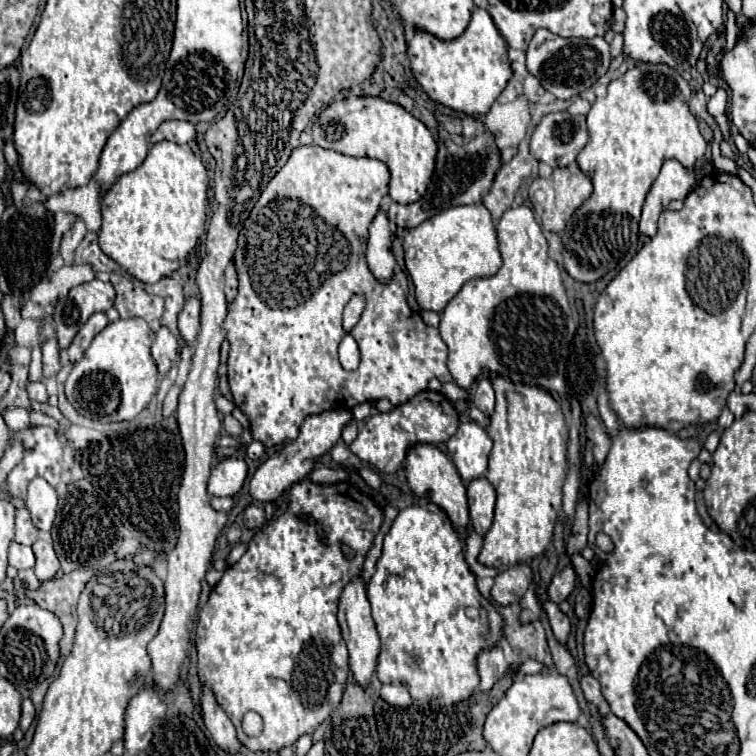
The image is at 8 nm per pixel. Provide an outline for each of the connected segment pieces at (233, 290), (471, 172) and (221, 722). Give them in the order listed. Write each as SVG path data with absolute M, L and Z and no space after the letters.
M229 263L227 269L225 269L225 297L227 297L227 303L233 303L235 295L237 295L237 273L235 273L233 263Z
M437 115L439 121L439 153L437 153L437 165L433 173L433 181L427 189L427 193L411 205L399 205L391 203L387 209L389 221L397 225L397 229L413 229L421 225L425 219L431 219L433 215L455 207L455 205L469 205L479 203L481 197L489 191L495 173L499 171L499 151L495 147L493 135L485 129L485 125L477 117L445 117Z
M203 689L201 705L203 705L205 727L209 729L213 741L217 743L217 747L221 747L223 751L227 751L231 755L239 753L241 741L237 739L237 731L235 731L231 719L225 715L225 711L217 705L215 697L207 689Z

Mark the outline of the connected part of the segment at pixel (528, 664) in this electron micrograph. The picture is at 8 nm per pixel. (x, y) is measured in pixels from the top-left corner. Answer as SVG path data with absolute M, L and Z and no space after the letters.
M523 659L519 669L517 669L517 675L533 675L533 673L543 673L547 667L543 663L537 663L535 659Z

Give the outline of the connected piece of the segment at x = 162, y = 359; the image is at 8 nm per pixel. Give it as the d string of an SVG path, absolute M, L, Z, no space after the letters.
M161 327L157 331L157 337L155 337L153 345L151 345L151 355L155 359L159 375L167 375L171 371L171 367L179 359L179 351L177 349L179 349L177 337L167 327Z

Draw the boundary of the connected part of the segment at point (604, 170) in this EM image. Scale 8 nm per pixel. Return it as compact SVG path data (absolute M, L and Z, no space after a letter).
M633 65L623 77L609 83L607 95L603 99L595 99L591 111L587 113L589 143L577 155L581 171L593 181L595 189L593 195L573 213L563 231L565 269L573 279L593 283L601 279L607 271L615 269L619 259L627 255L629 247L637 241L637 225L645 195L653 185L653 179L657 179L657 171L661 171L661 163L665 159L677 159L683 167L689 167L689 171L697 175L697 181L707 175L701 169L705 163L707 141L699 133L697 119L689 111L689 99L689 83L667 65Z

